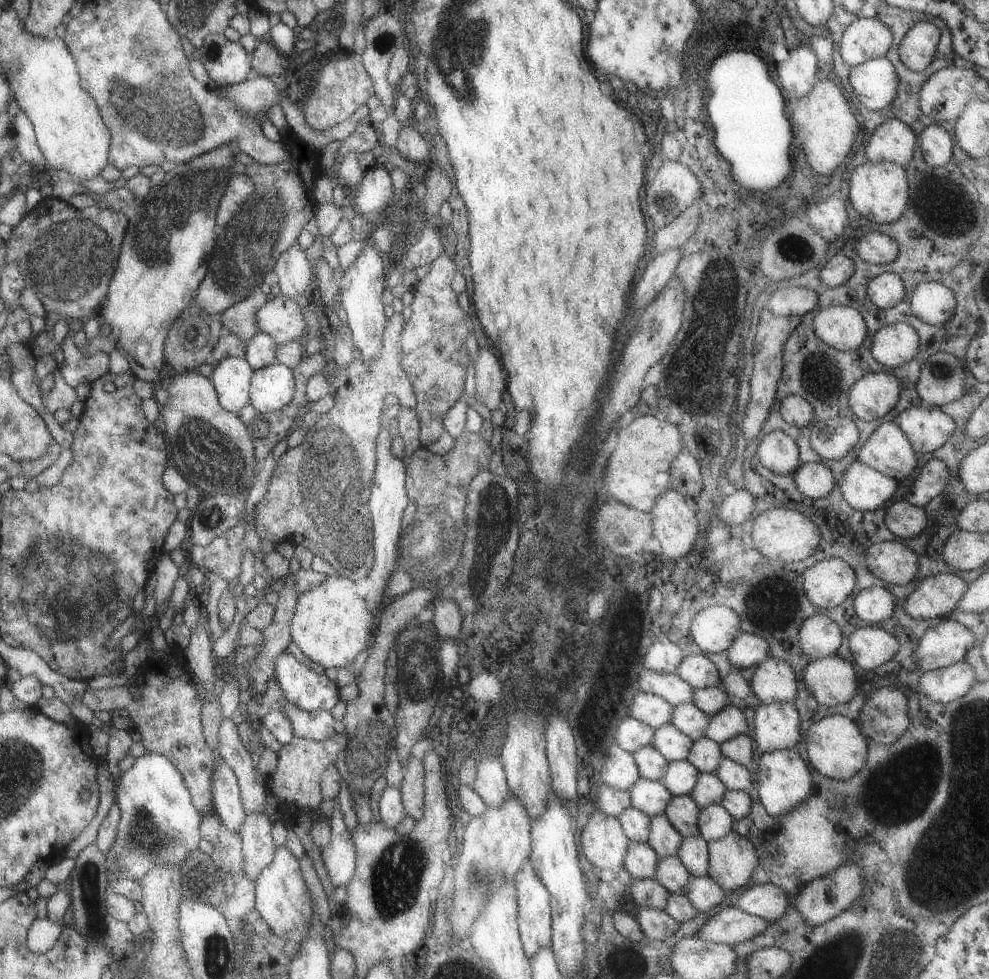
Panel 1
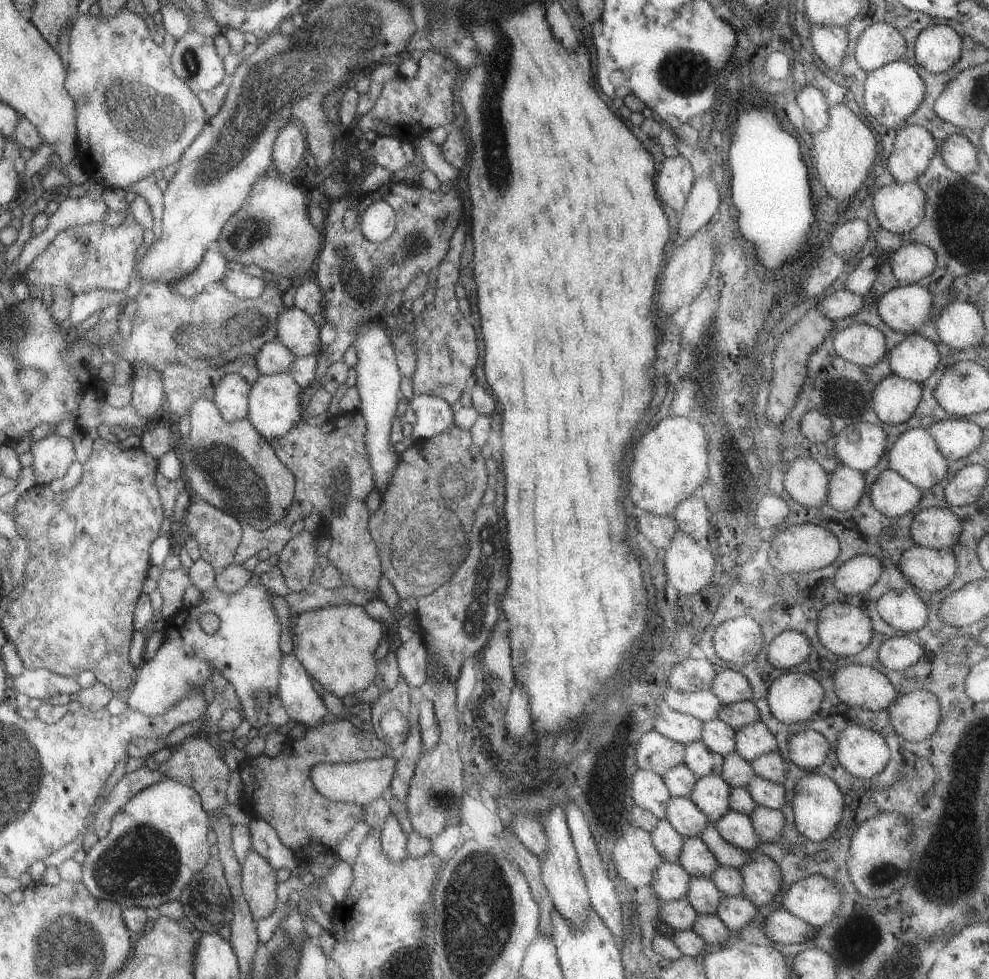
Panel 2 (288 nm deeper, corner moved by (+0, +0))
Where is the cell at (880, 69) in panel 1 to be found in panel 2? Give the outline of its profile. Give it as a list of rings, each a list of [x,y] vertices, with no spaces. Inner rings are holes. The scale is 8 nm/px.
[[[903,58],[897,62],[889,62],[873,72],[867,72],[867,78],[863,82],[861,108],[867,116],[871,116],[885,128],[899,130],[903,122],[907,122],[909,116],[917,110],[921,100],[925,100],[925,84],[917,74],[917,68],[907,64]]]

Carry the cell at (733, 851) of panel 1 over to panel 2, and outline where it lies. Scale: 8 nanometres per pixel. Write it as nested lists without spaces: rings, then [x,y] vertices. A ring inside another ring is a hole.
[[[759,850],[747,852],[749,862],[739,868],[743,878],[743,898],[749,900],[757,910],[769,904],[777,894],[781,894],[781,868]]]

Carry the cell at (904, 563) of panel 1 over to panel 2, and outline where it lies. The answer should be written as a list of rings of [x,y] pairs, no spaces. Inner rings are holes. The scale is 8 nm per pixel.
[[[913,546],[901,554],[899,568],[913,588],[923,592],[941,592],[957,576],[959,564],[953,552]]]

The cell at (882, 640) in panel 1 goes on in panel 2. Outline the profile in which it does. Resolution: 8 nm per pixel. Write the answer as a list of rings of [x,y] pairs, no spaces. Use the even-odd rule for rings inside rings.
[[[895,636],[885,638],[877,650],[881,666],[885,666],[891,672],[903,672],[905,668],[917,664],[923,656],[923,648],[919,642],[915,642],[909,636]]]

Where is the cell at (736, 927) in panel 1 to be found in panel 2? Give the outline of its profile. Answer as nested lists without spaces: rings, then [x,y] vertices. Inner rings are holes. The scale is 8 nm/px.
[[[775,910],[763,920],[763,932],[769,942],[789,946],[805,944],[807,938],[813,938],[817,934],[817,928],[797,916],[791,916],[787,910]]]

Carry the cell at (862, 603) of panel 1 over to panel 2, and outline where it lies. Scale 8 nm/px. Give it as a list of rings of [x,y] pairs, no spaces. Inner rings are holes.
[[[911,590],[903,592],[887,592],[877,600],[877,614],[891,628],[901,632],[917,632],[929,620],[929,608]]]

